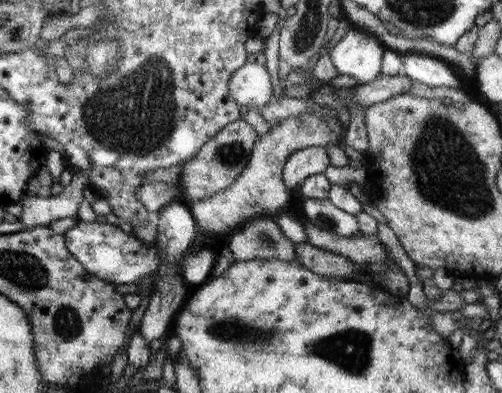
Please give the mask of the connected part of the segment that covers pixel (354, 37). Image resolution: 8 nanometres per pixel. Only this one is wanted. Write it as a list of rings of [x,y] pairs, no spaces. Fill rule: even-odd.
[[[353,25],[332,48],[329,56],[338,74],[356,78],[358,87],[379,77],[385,49],[387,47],[371,33]]]

